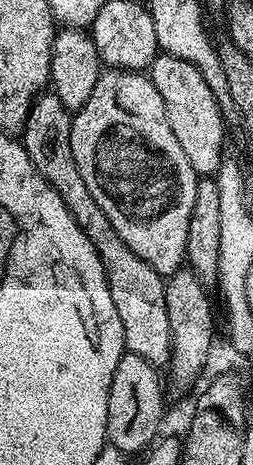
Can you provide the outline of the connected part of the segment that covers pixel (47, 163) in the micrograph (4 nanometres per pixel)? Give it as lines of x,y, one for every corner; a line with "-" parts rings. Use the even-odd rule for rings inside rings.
54,91
40,93
32,103
27,121
21,130
23,150
35,164
36,171
53,187
53,191
57,191
57,195
61,195
73,219
93,243
105,267
109,291
117,306
117,315
121,315
126,352
141,355
141,359
145,359
150,365
166,366
171,356
171,332
169,311
165,311
164,274
153,271
153,267
149,267
149,263
141,259
141,255
133,255
133,251
129,251
129,246
122,241
121,235
113,231
113,223
105,219
105,211
97,207
97,199
89,195
89,187
85,187
85,179
81,179
77,159
73,159
72,116
72,110
67,109
61,99
57,99

